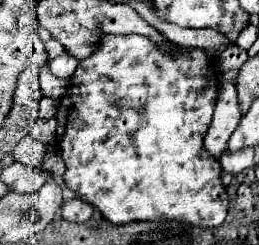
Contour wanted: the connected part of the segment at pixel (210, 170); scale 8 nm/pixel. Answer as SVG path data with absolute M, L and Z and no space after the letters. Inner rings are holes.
M111 35L103 37L99 43L99 49L87 57L87 61L81 61L79 67L75 69L71 77L71 93L67 93L57 109L57 143L61 149L61 157L65 161L65 185L77 193L77 197L85 199L91 203L95 209L99 209L113 225L127 225L131 221L155 221L155 223L165 223L165 221L179 221L179 223L189 223L193 227L209 229L209 227L219 227L225 221L227 209L229 209L229 197L225 187L221 185L221 165L215 161L203 147L203 137L209 129L215 99L217 99L217 73L215 73L215 63L201 51L201 49L191 49L191 53L183 53L183 57L167 57L157 45L151 45L147 37L139 35Z

